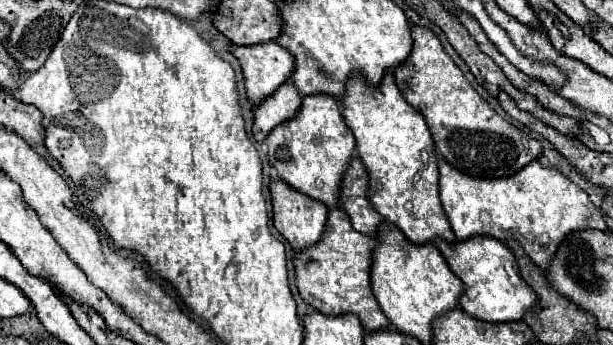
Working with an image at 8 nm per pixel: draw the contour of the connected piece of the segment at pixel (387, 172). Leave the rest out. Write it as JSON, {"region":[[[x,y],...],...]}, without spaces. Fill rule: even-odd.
{"region":[[[393,73],[383,77],[383,83],[375,91],[367,91],[359,79],[351,79],[341,113],[357,139],[357,153],[369,171],[369,199],[375,211],[399,227],[415,245],[427,245],[435,239],[453,245],[455,235],[439,201],[439,169],[433,137],[425,119],[399,93]]]}

